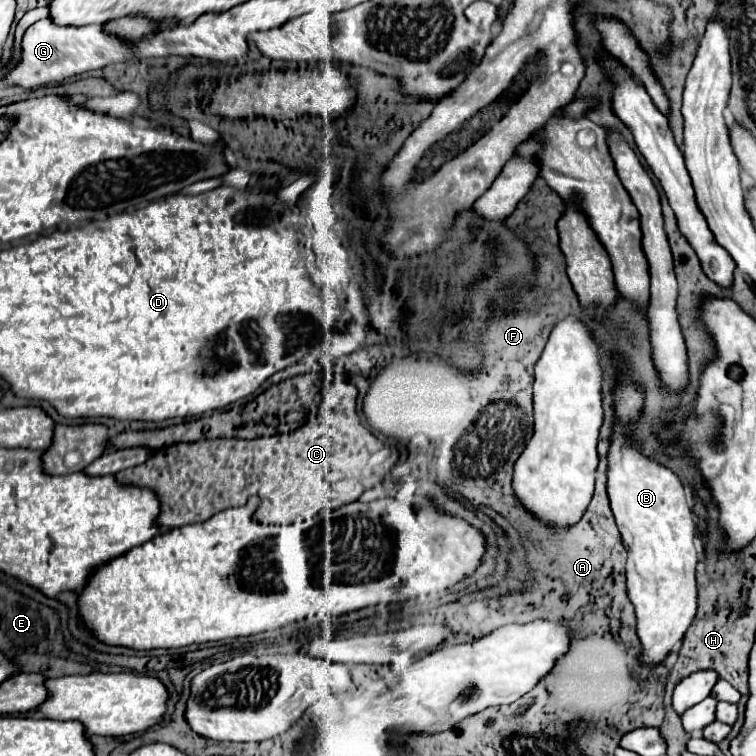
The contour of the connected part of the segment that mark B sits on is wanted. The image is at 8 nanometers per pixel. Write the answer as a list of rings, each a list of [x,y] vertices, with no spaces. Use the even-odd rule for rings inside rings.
[[[616,427],[608,455],[608,497],[628,551],[628,597],[636,609],[636,633],[642,645],[640,665],[656,667],[684,641],[696,617],[694,515],[682,481],[630,445],[624,427]]]

